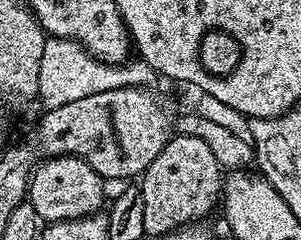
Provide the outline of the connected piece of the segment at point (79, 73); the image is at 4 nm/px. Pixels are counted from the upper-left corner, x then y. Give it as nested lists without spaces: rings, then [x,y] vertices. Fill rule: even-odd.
[[[47,38],[42,51],[41,72],[38,75],[39,102],[43,108],[58,108],[72,101],[82,100],[83,97],[104,93],[109,89],[136,88],[150,89],[160,81],[160,76],[144,59],[134,57],[123,63],[98,62],[78,42],[66,38]]]

